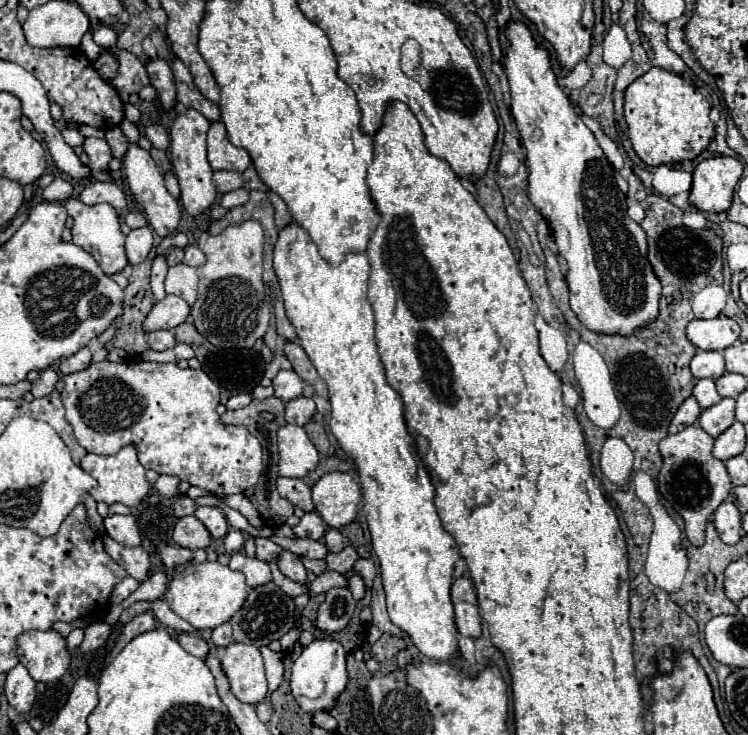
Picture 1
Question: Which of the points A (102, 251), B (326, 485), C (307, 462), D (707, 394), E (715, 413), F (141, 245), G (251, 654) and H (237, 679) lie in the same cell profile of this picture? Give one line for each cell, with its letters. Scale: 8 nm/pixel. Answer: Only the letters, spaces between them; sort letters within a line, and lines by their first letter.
A
B
C
D
E
F
G H

